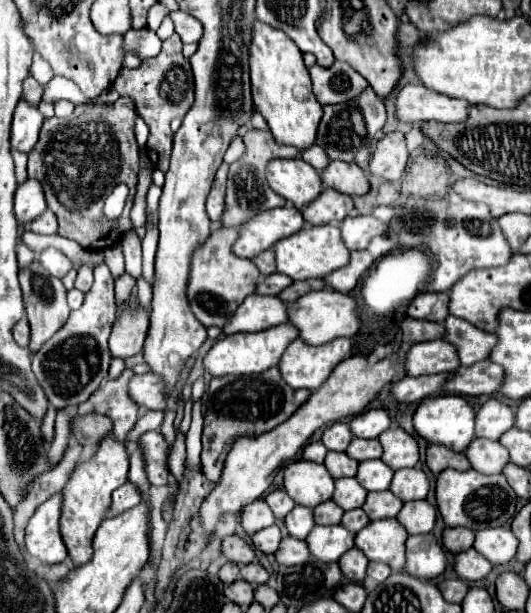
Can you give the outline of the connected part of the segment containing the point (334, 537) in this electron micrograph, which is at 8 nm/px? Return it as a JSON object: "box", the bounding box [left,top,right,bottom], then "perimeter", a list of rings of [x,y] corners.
{"box":[307,524,355,562],"perimeter":[[[341,524],[315,526],[307,536],[307,544],[311,554],[321,562],[337,562],[347,550],[351,550],[351,546],[355,546],[353,538],[355,536]]]}

